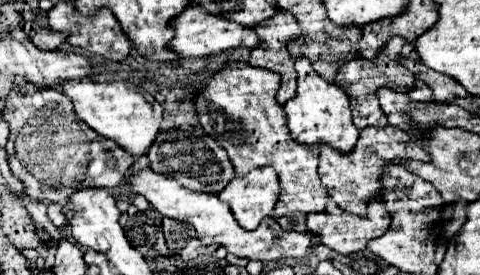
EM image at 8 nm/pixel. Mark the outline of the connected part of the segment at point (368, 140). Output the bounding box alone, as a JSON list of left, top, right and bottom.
[319,126,429,216]

